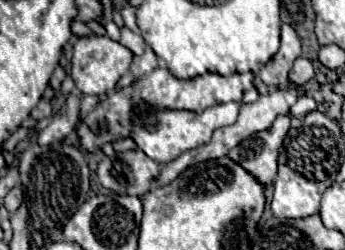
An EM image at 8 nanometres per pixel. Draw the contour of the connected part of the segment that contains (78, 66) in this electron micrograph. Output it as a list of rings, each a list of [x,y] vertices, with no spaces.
[[[82,36],[74,44],[74,56],[72,56],[72,78],[80,92],[86,95],[102,95],[116,86],[120,76],[130,68],[132,52],[122,46],[120,42],[110,40],[108,36]]]

